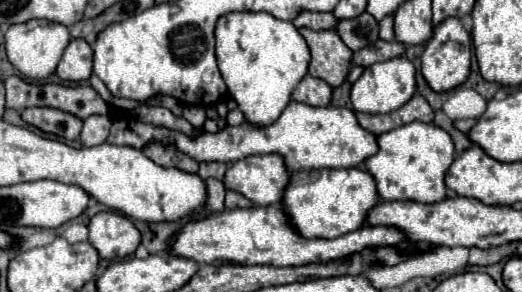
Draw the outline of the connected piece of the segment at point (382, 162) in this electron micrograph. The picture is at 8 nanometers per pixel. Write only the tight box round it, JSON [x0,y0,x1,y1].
[366,121,454,203]

